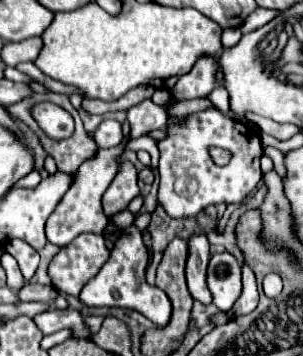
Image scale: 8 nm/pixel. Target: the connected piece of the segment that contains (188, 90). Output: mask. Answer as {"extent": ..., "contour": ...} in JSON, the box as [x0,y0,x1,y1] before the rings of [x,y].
{"extent":[173,56,217,98],"contour":[[[199,56],[195,68],[191,68],[189,74],[181,76],[173,86],[175,98],[205,98],[217,86],[217,68],[217,56]]]}

